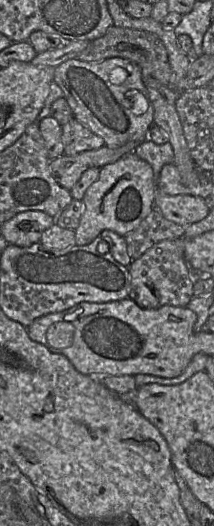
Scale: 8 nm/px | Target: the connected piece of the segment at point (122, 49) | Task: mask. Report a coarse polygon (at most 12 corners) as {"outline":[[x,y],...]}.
{"outline":[[112,25],[77,58],[128,59],[168,85],[172,70],[164,44],[144,30]]}

